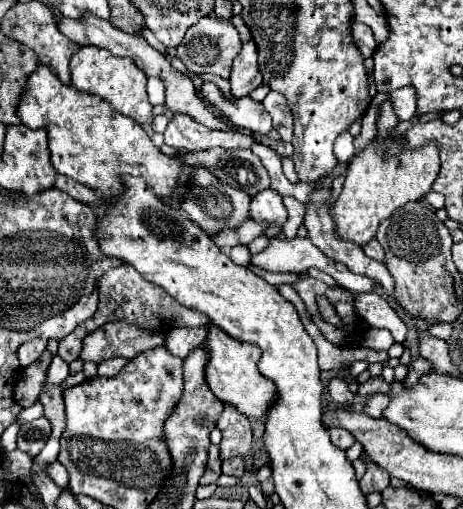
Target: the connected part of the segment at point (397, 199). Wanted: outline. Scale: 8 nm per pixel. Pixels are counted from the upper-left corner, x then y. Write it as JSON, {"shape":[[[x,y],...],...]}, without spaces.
{"shape":[[[379,139],[375,141],[377,145],[367,147],[363,153],[357,153],[349,163],[343,191],[331,209],[335,235],[359,247],[375,239],[379,223],[387,219],[395,209],[403,207],[409,201],[419,201],[423,195],[427,195],[441,169],[439,147],[435,147],[435,143],[423,145],[419,149],[409,149],[405,145],[403,155],[393,157],[387,151],[379,149]]]}

